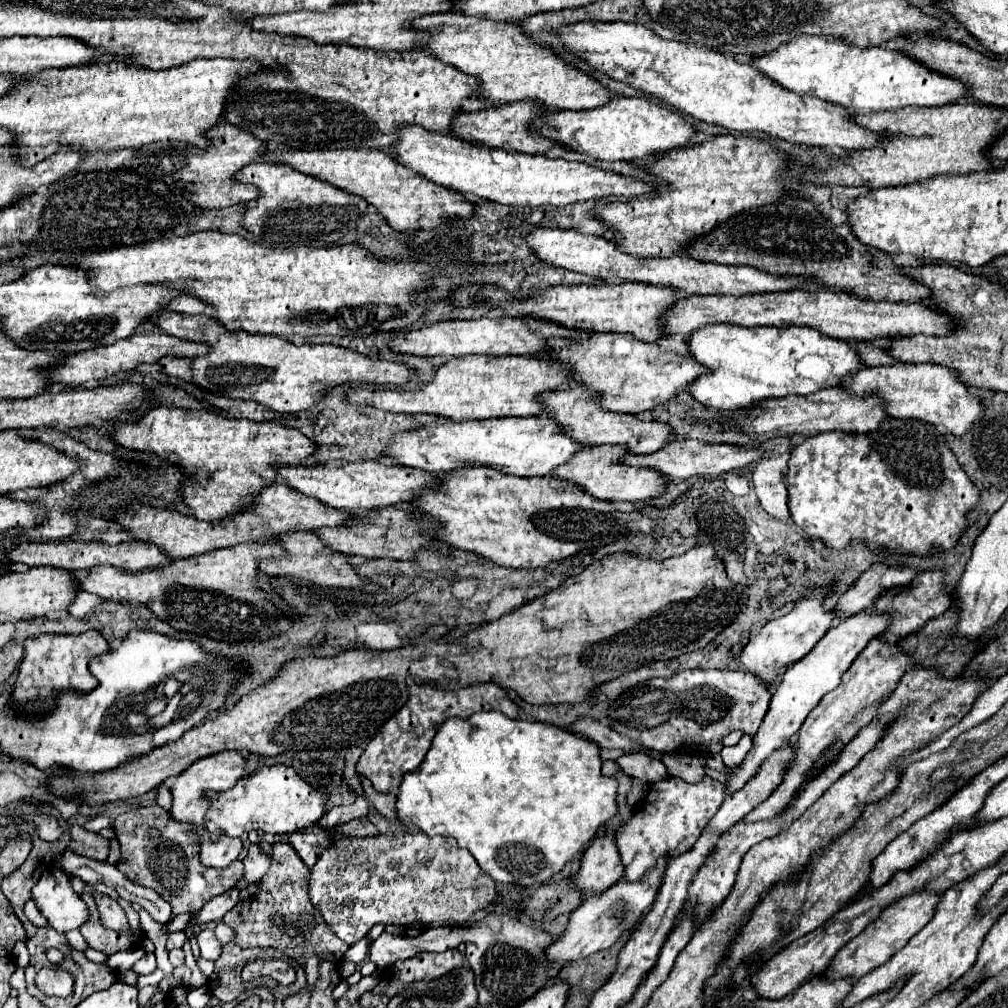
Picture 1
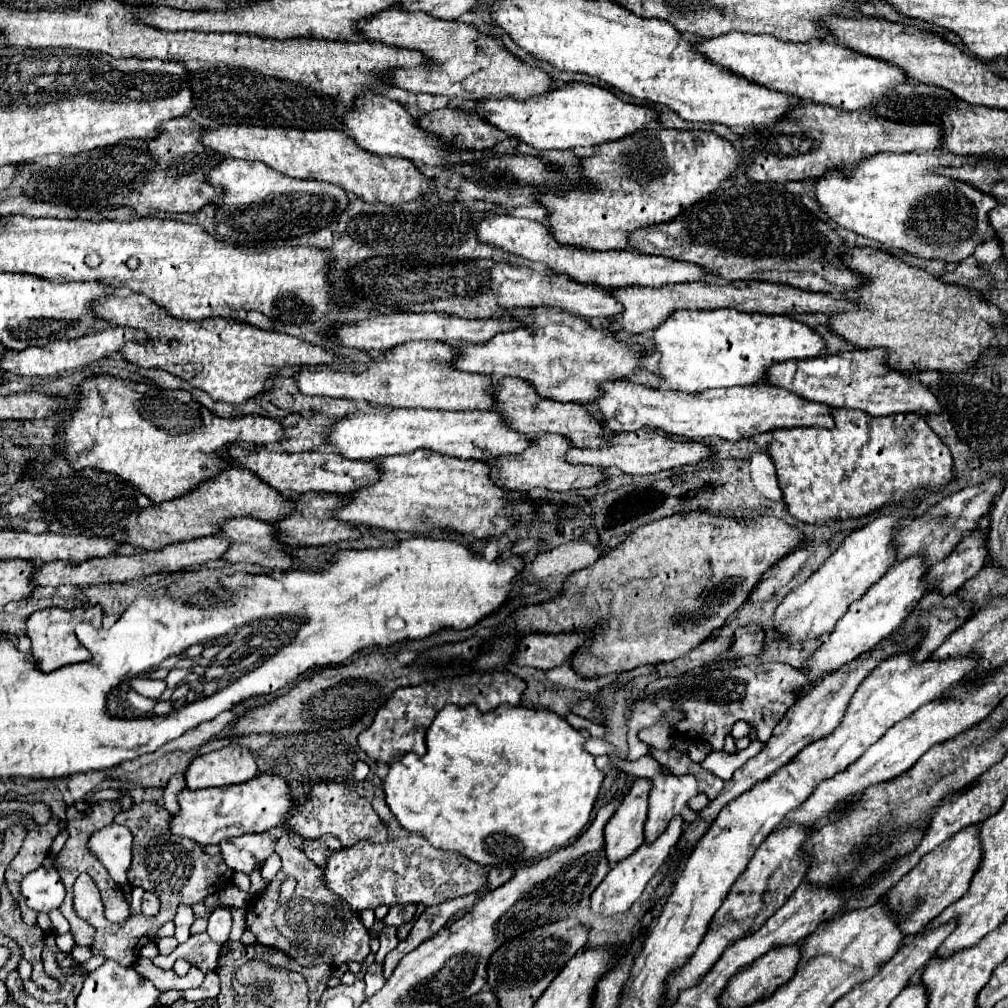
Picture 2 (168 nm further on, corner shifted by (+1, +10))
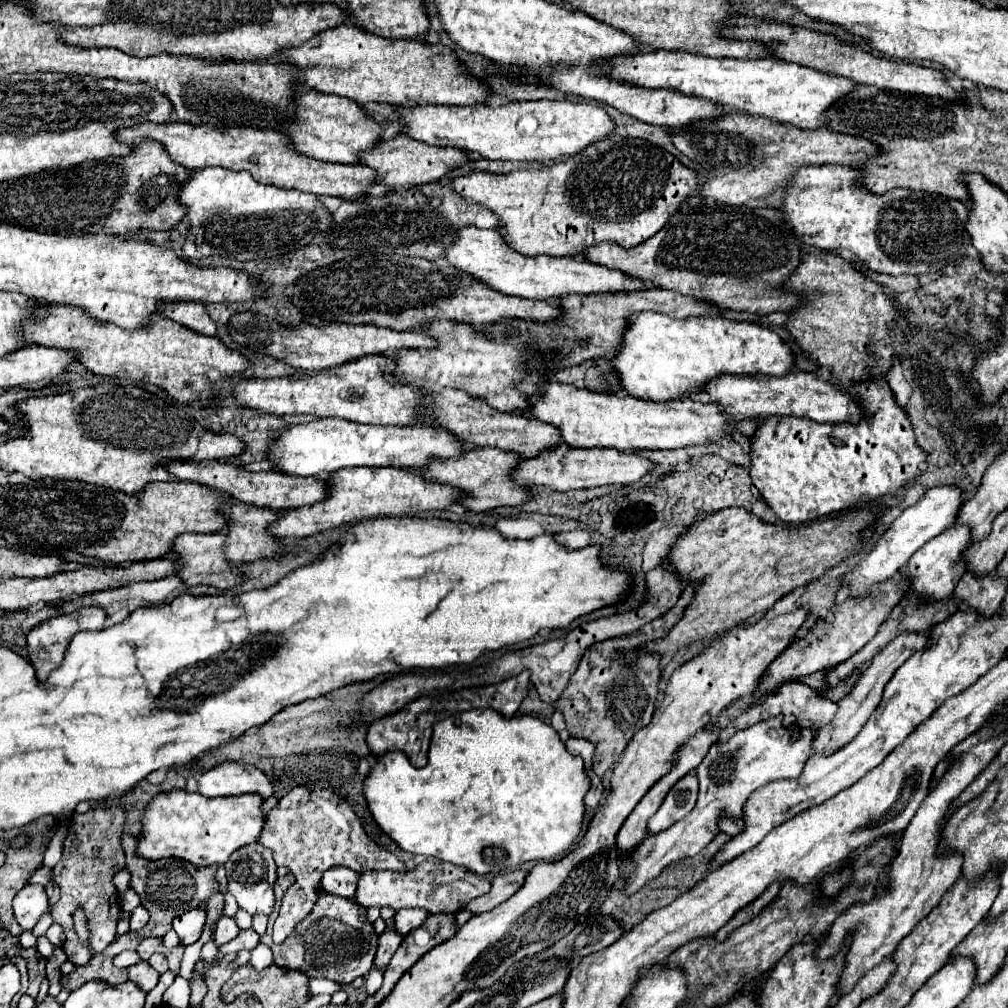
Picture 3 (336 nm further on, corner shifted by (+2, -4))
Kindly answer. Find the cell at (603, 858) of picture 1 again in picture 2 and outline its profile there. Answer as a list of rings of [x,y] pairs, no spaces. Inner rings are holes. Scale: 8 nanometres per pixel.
[[[636,779],[624,795],[622,805],[610,817],[604,829],[604,853],[610,865],[632,855],[642,841],[642,825],[646,821],[650,783]]]

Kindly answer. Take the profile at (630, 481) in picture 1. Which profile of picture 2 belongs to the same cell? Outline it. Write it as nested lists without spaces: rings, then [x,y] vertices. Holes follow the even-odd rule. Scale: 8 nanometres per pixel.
[[[562,435],[534,437],[534,445],[530,445],[526,453],[520,453],[518,457],[498,457],[496,461],[492,461],[492,479],[498,487],[510,489],[510,491],[530,491],[536,487],[544,487],[552,491],[572,491],[572,489],[596,487],[608,479],[608,473],[604,467],[568,463],[566,461],[568,449],[572,449],[572,445]]]

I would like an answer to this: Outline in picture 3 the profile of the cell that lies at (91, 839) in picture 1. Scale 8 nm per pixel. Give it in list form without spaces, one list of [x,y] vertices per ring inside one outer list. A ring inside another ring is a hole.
[[[121,807],[111,809],[89,809],[87,813],[75,813],[71,817],[71,827],[67,839],[63,843],[63,857],[53,867],[53,881],[61,889],[61,899],[53,907],[53,919],[65,931],[63,951],[71,963],[77,967],[87,965],[93,955],[99,955],[113,939],[119,919],[119,903],[111,903],[115,899],[117,889],[113,885],[113,875],[119,867],[125,867],[125,853],[121,847],[125,813]],[[113,897],[113,899],[111,899]],[[81,907],[87,917],[89,927],[89,943],[79,941],[73,927],[73,913]]]

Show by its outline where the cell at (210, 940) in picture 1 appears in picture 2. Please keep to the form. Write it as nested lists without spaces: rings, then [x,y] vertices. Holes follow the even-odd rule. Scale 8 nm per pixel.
[[[226,909],[212,911],[212,915],[208,917],[208,935],[210,935],[210,939],[218,945],[226,943],[228,937],[230,937],[230,925],[232,925],[230,911],[226,911]]]

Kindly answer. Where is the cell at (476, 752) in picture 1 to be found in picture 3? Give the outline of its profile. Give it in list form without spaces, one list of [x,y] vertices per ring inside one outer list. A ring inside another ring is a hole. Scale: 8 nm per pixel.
[[[473,709],[473,711],[465,711],[457,717],[447,717],[447,719],[437,721],[435,729],[433,729],[433,739],[429,745],[429,761],[423,769],[413,767],[405,753],[389,751],[389,753],[377,757],[375,765],[371,767],[371,771],[363,779],[363,795],[365,795],[367,807],[369,807],[375,823],[403,851],[419,853],[419,855],[427,855],[427,857],[437,857],[441,861],[449,861],[453,865],[467,867],[469,871],[473,871],[477,875],[487,875],[487,873],[495,875],[495,869],[509,871],[509,869],[515,869],[517,865],[527,863],[527,861],[539,861],[539,859],[553,861],[555,857],[563,855],[581,831],[583,797],[587,791],[589,791],[589,779],[583,771],[583,759],[567,753],[563,741],[559,739],[557,731],[551,725],[547,725],[539,717],[531,717],[531,715],[515,715],[515,717],[505,719],[501,713],[497,713],[493,709]]]

